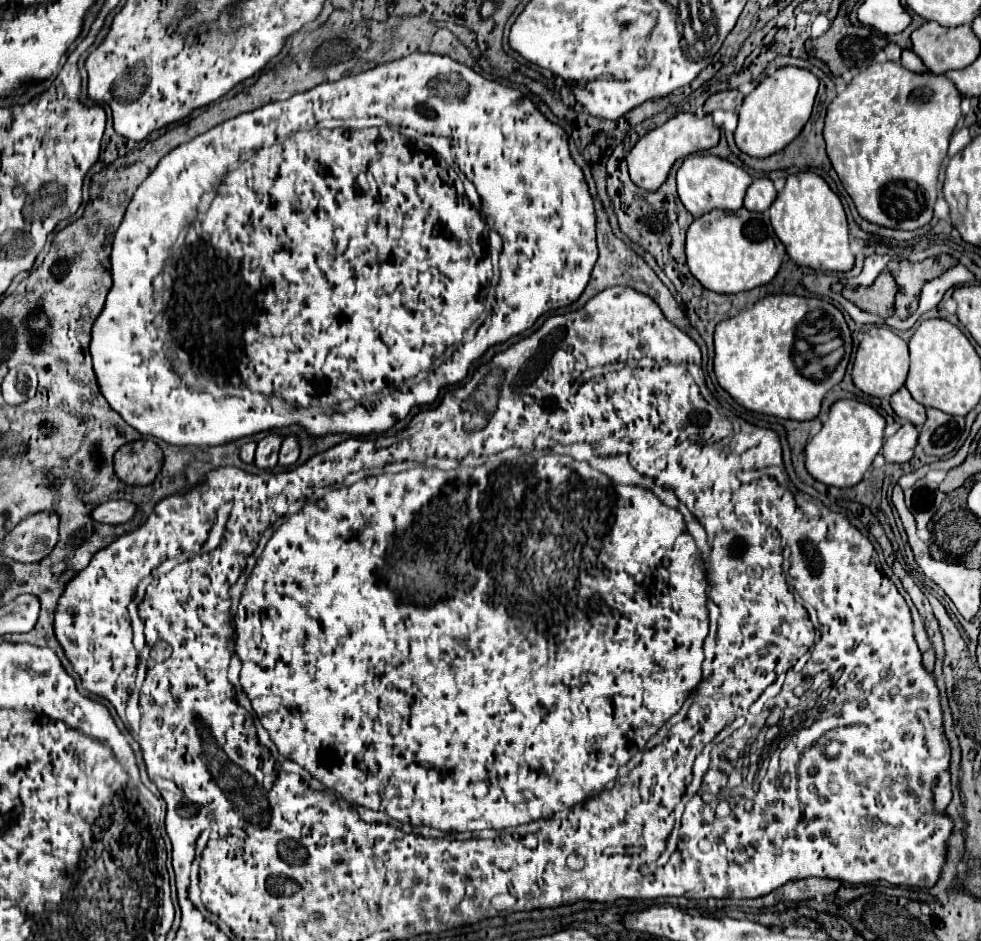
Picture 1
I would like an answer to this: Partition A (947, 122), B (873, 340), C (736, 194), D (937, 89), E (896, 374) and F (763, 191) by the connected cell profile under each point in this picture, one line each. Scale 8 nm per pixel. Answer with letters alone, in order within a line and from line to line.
A D
B E
C
F

